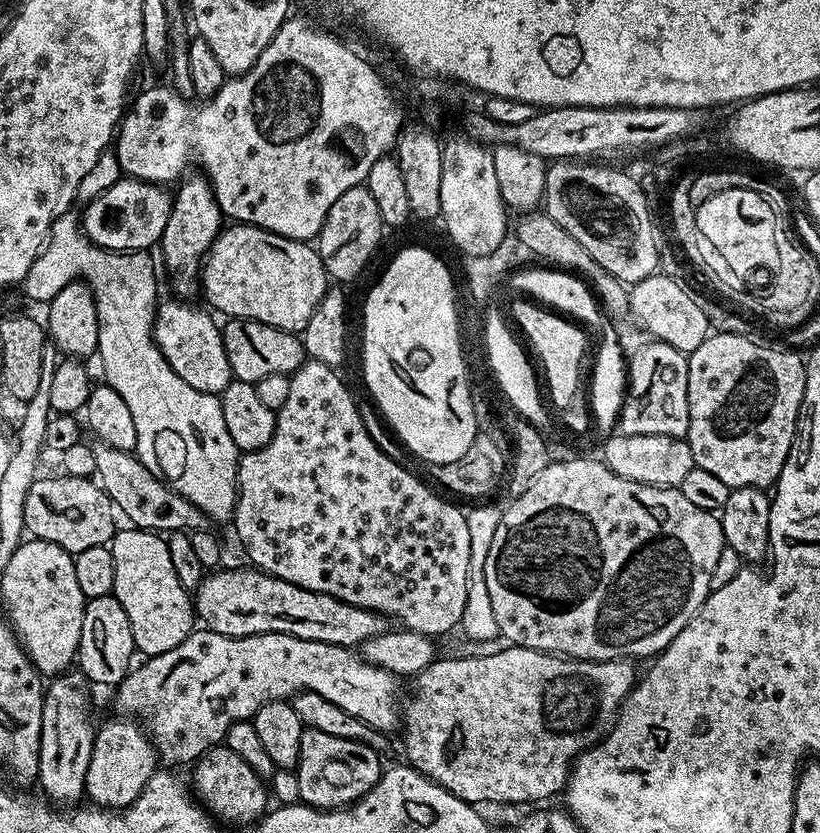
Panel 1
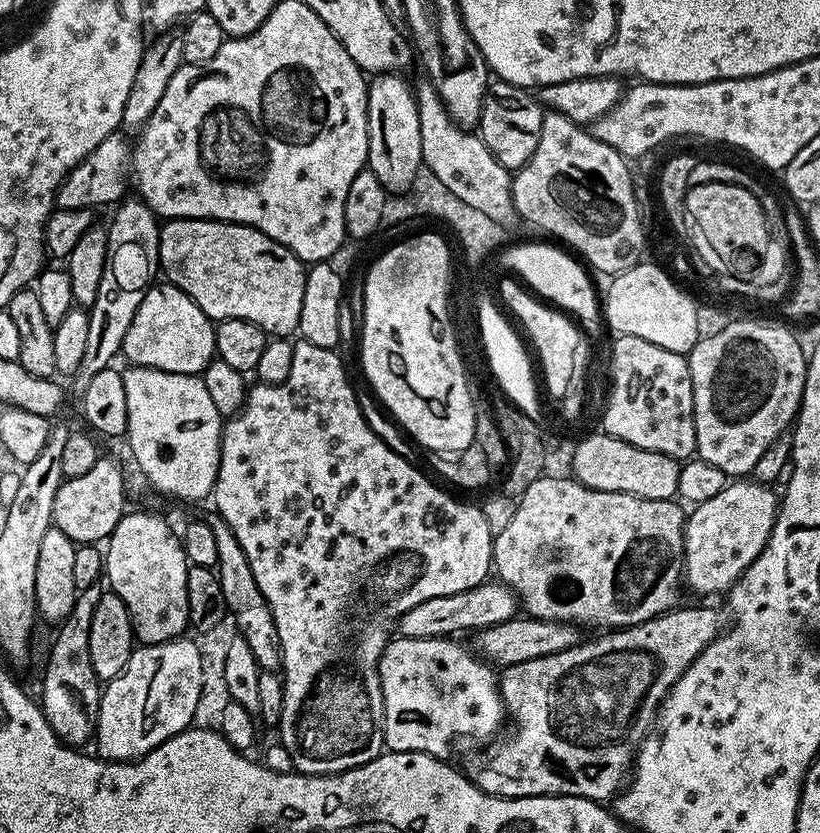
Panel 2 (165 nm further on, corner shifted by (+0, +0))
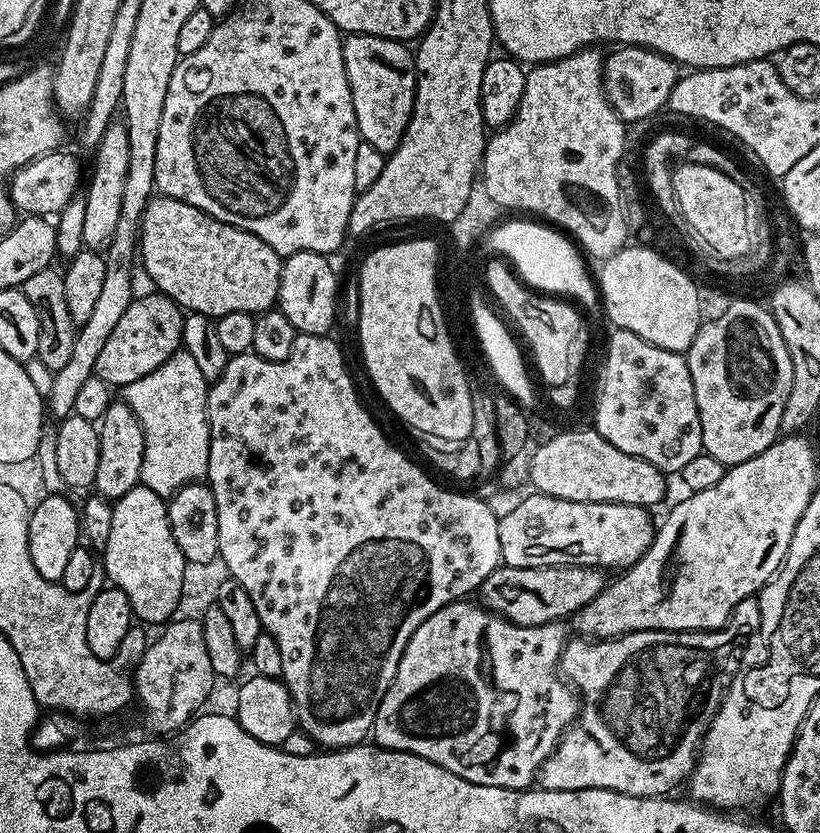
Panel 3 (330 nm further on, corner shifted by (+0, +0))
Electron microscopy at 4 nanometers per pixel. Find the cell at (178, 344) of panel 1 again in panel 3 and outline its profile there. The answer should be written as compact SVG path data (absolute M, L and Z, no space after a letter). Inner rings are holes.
M151 294L133 299L132 304L118 318L118 326L106 338L106 346L98 354L94 375L113 386L138 382L146 374L158 370L176 352L181 351L184 339L184 317L180 305L163 294Z

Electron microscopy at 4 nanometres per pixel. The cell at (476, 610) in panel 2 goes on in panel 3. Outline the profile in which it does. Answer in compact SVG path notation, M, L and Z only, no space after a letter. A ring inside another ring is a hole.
M563 564L562 566L546 566L545 568L510 568L501 566L491 572L482 581L478 589L478 600L488 611L496 613L504 620L518 626L542 626L571 618L574 613L586 606L586 602L594 602L598 594L602 594L606 583L605 573L599 568L584 568L581 564Z

